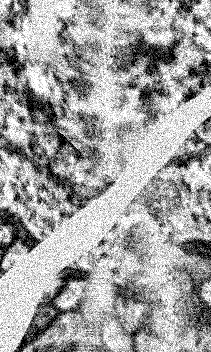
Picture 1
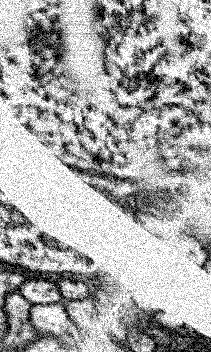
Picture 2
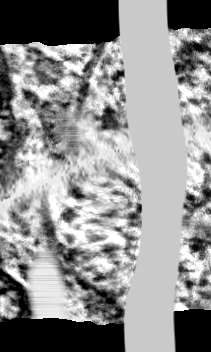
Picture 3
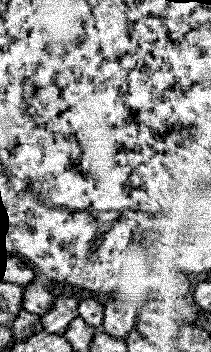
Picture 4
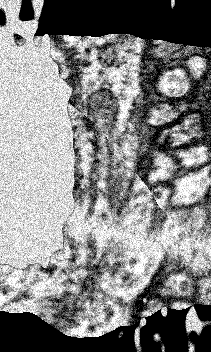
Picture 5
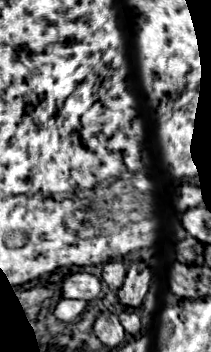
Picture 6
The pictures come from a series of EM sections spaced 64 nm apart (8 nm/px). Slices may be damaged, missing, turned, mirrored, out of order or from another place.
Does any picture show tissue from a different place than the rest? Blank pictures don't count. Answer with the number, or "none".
none

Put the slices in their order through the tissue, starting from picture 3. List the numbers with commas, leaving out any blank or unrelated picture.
3, 2, 5, 6, 1, 4

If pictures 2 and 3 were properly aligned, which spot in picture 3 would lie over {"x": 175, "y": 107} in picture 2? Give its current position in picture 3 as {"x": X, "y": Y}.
{"x": 195, "y": 93}

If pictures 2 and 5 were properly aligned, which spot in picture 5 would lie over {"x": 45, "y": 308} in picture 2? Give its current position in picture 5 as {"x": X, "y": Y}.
{"x": 177, "y": 195}

